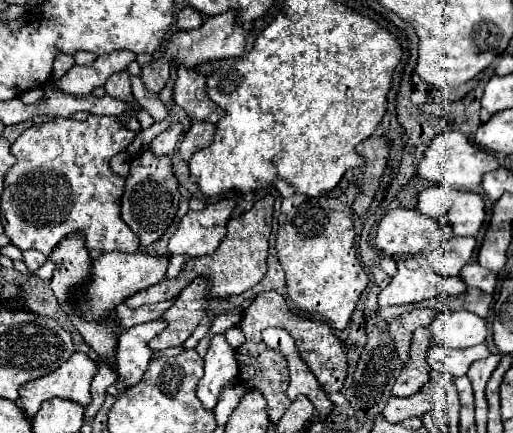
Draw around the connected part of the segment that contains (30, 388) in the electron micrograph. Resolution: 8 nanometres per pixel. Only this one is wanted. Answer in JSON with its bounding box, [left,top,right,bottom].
[17,353,97,417]

